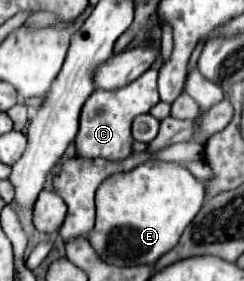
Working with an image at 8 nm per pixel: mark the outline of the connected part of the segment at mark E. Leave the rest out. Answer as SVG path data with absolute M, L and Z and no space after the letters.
M142 163L128 173L112 175L96 191L96 225L90 243L110 265L154 265L178 243L204 197L206 183L176 163Z

